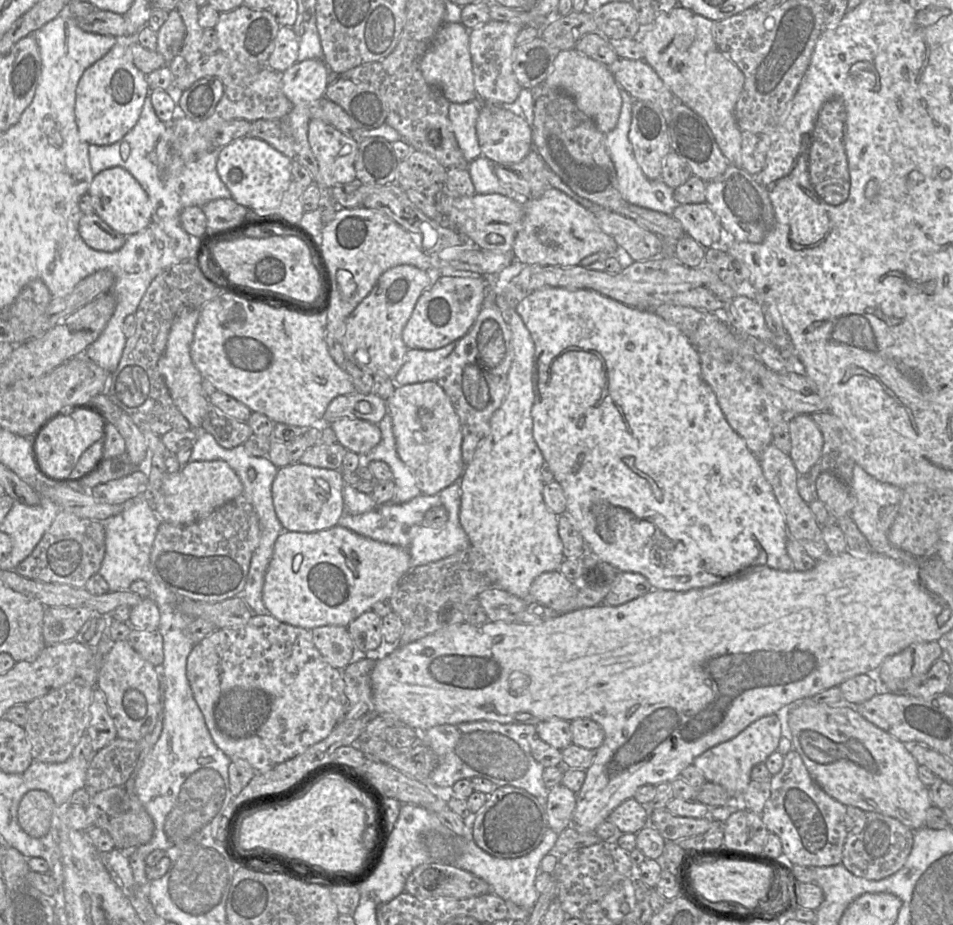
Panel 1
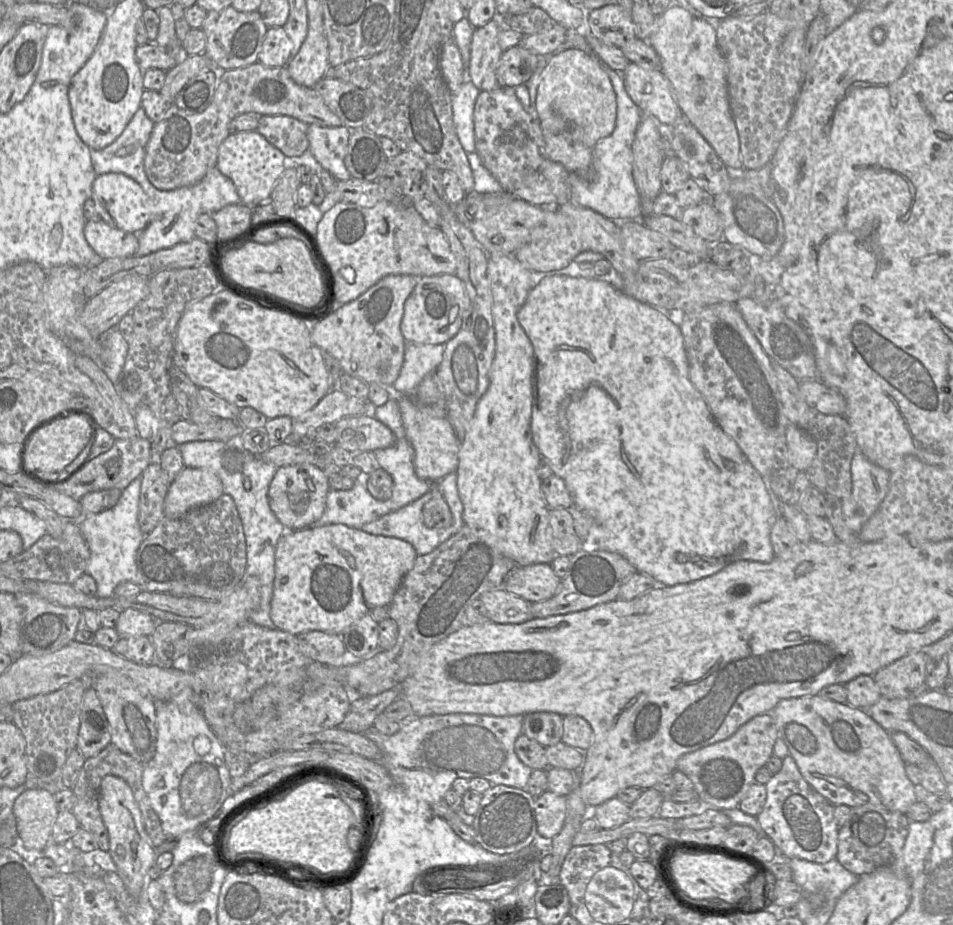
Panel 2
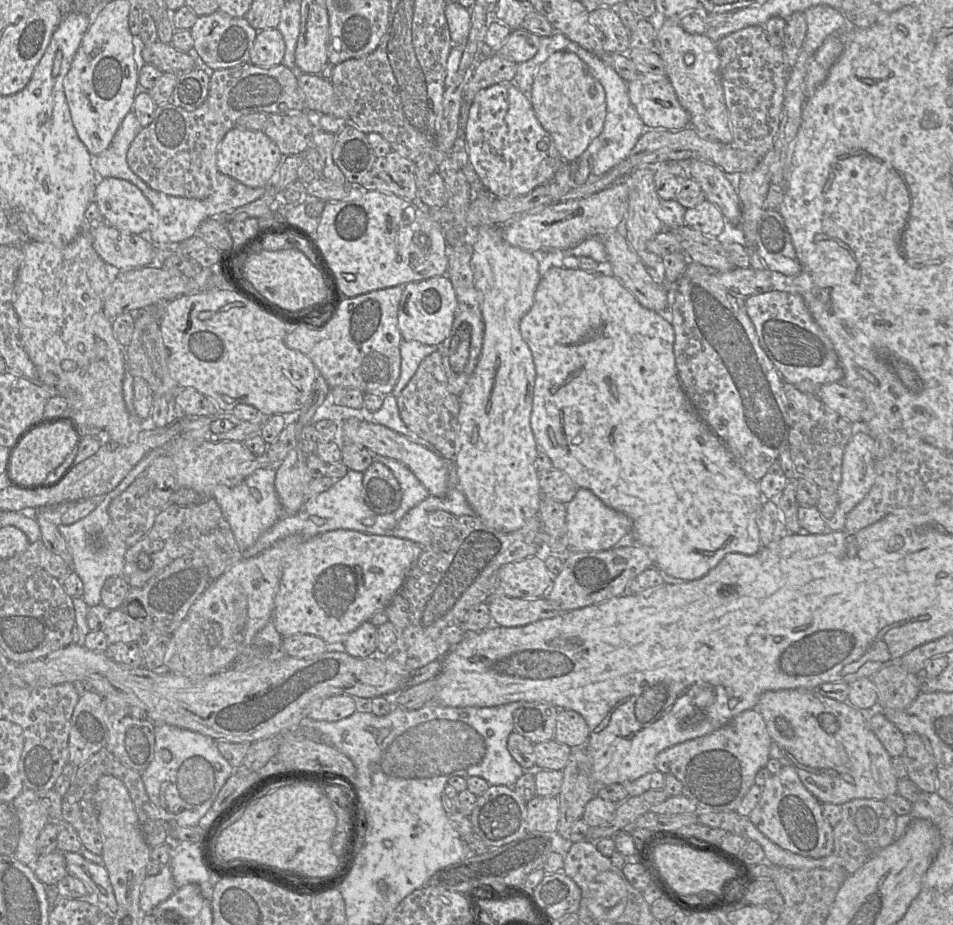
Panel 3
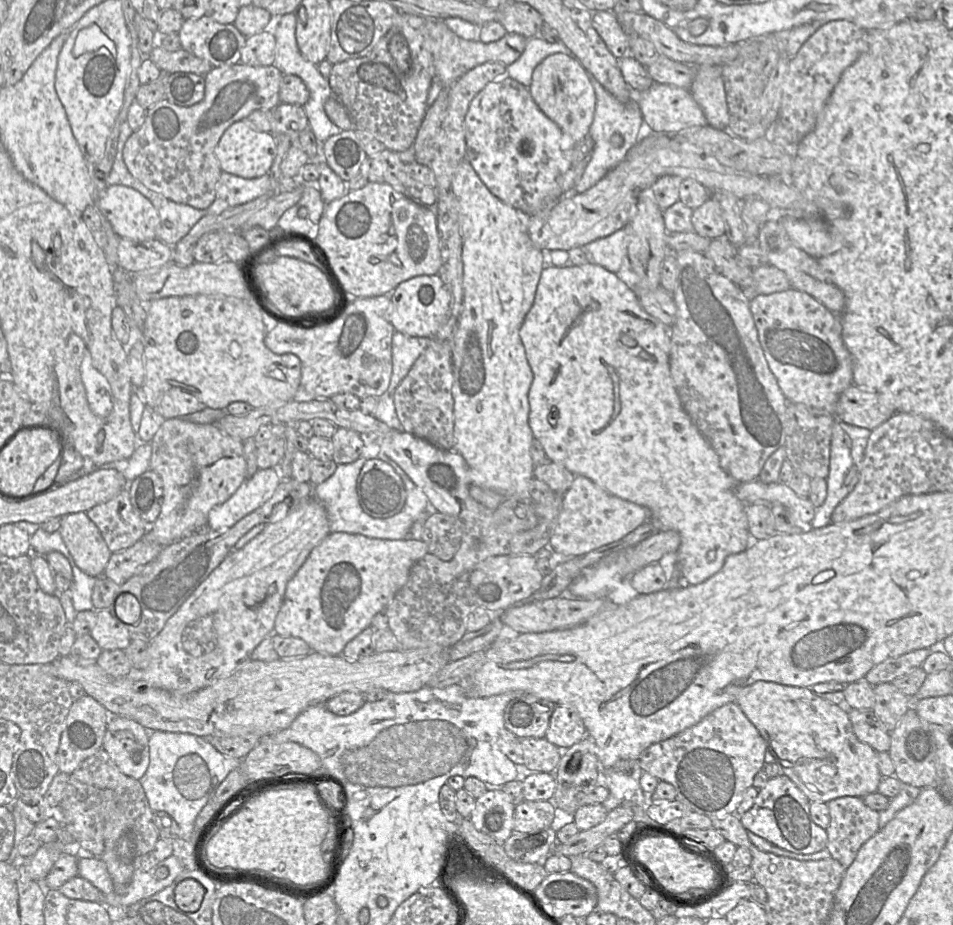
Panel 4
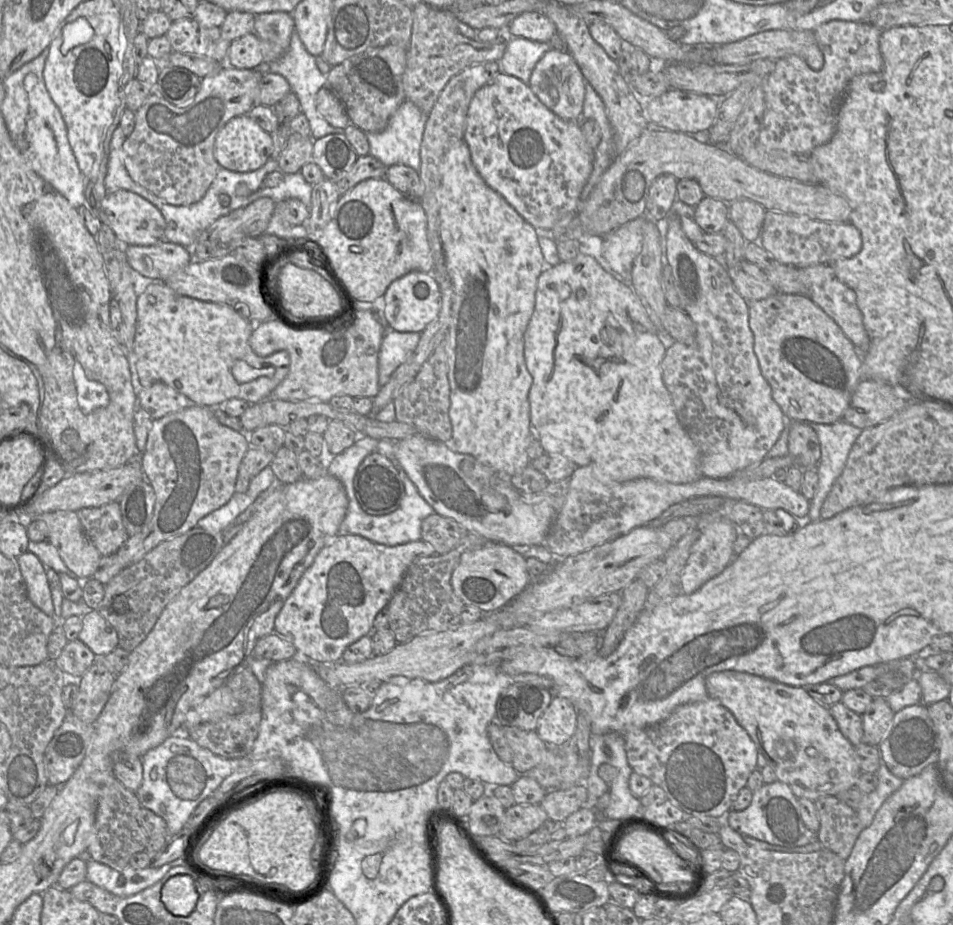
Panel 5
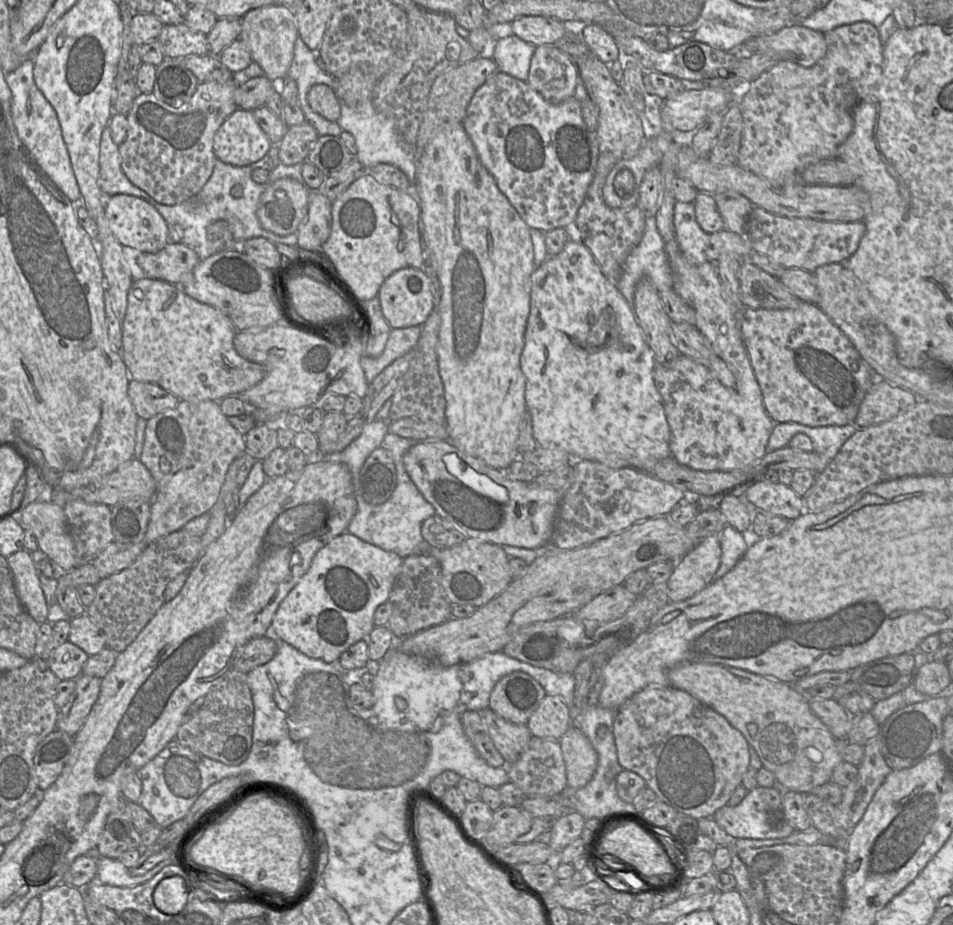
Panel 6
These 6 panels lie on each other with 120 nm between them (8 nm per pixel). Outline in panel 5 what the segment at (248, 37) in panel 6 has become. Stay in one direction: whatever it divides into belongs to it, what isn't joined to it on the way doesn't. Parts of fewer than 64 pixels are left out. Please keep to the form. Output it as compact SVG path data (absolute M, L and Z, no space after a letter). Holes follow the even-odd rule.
M270 12L255 15L253 33L259 40L264 63L282 58L295 31L292 13Z

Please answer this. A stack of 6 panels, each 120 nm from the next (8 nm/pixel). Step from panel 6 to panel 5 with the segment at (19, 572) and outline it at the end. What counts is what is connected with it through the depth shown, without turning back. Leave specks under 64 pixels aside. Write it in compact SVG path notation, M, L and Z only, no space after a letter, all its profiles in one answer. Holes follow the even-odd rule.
M26 551L17 557L30 601L48 616L54 616L50 585L46 570L39 558Z

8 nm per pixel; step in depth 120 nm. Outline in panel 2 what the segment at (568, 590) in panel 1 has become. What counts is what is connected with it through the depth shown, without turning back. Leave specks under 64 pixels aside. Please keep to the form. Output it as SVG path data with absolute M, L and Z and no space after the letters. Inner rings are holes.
M537 563L515 567L502 587L529 603L537 603L551 598L560 585L561 579L549 563Z

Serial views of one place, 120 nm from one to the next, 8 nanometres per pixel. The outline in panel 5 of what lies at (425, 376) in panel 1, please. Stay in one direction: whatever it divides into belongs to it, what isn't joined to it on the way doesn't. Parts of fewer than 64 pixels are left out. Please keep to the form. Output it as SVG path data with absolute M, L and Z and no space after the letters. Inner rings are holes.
M386 329L378 354L378 384L385 385L392 373L415 350L421 333Z

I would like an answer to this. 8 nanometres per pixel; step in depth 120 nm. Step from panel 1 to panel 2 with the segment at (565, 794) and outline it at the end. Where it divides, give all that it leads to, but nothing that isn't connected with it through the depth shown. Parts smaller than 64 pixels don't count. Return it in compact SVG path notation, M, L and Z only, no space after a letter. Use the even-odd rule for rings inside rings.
M547 790L534 798L539 839L541 841L550 841L564 826L567 814L566 796Z

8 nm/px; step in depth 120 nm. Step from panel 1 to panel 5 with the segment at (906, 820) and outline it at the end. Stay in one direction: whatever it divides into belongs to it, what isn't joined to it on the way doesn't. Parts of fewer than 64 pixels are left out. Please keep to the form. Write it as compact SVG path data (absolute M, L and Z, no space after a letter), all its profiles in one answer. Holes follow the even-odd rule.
M727 670L711 673L706 688L747 731L774 769L777 781L787 784L798 799L815 801L856 786L861 769L855 747L840 732L829 708L811 697L805 687Z

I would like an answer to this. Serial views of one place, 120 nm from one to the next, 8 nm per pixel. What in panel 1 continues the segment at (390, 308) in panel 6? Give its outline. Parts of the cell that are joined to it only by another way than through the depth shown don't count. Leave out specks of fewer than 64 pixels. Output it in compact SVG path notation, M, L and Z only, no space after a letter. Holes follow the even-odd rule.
M433 276L431 286L419 297L403 331L402 340L408 349L436 350L464 337L476 321L486 292L486 277Z

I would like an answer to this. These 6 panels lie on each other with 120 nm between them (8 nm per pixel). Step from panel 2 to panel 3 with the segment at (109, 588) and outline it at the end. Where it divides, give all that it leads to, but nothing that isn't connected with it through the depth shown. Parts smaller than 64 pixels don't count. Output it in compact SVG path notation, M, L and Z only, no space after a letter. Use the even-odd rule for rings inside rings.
M155 448L148 452L124 477L118 486L103 496L99 505L86 517L69 525L58 525L58 530L65 539L72 554L72 571L83 583L82 599L89 607L101 604L101 589L104 582L113 576L122 576L125 553L129 548L117 534L114 528L108 507L111 501L125 491L139 476L144 474L149 465L160 455L165 454L165 448Z

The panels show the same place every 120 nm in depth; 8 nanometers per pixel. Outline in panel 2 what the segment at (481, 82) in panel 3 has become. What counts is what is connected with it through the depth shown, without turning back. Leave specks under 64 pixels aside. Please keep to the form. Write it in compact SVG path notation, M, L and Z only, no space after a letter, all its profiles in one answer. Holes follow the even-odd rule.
M521 45L511 47L503 52L496 70L500 87L515 89L524 85L537 68L546 67L548 57L533 53Z

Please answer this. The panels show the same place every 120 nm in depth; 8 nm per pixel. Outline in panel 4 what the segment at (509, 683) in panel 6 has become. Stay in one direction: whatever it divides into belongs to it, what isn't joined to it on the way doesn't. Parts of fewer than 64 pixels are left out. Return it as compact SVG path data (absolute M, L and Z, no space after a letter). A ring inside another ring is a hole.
M531 693L512 699L504 710L504 726L518 738L544 738L556 704Z

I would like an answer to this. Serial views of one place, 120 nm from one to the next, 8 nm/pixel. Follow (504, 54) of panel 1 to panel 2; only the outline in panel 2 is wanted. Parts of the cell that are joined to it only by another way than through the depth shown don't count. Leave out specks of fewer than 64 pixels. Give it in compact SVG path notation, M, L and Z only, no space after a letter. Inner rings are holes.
M496 18L474 30L468 79L480 91L502 88L496 77L496 70L503 54L498 42L498 35L502 28L502 19Z

